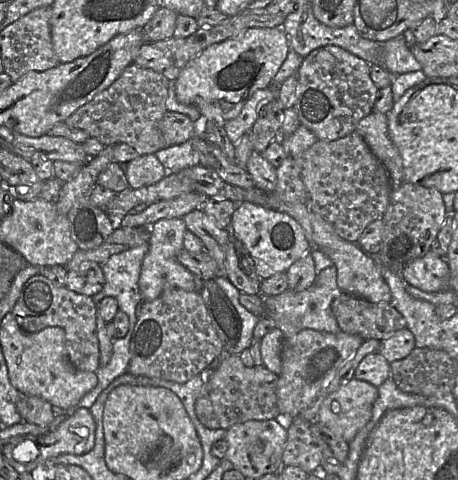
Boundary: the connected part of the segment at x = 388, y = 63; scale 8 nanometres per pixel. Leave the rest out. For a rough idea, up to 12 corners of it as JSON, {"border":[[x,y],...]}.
{"border":[[403,35],[382,43],[384,69],[422,71]]}

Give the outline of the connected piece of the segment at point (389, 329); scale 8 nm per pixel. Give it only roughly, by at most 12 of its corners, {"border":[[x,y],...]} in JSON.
{"border":[[342,292],[331,305],[340,330],[383,340],[406,328],[390,303]]}

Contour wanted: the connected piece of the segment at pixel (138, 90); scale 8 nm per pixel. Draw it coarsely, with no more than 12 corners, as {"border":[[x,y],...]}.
{"border":[[131,64],[64,122],[140,156],[158,128],[168,81]]}

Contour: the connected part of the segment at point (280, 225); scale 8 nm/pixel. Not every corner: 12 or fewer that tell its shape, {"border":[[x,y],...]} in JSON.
{"border":[[238,203],[230,233],[260,279],[310,250],[284,212]]}

